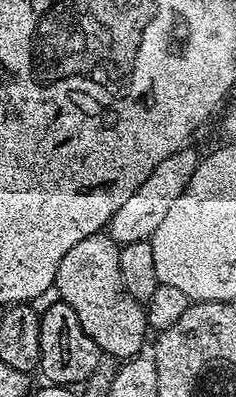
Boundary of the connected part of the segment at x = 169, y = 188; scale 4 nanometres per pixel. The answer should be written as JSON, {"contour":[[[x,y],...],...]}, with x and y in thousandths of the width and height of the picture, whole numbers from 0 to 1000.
{"contour":[[[809,375],[754,378],[733,383],[733,393],[682,403],[682,413],[665,413],[665,423],[631,433],[614,463],[597,463],[597,474],[581,474],[581,484],[564,484],[564,494],[547,494],[530,514],[513,514],[513,524],[479,539],[470,562],[449,574],[449,587],[466,589],[479,607],[517,615],[631,605],[665,584],[665,574],[682,574],[699,542],[733,526],[733,514],[763,499],[767,484],[801,474],[818,453],[818,433],[835,433],[843,421],[852,388]]]}

